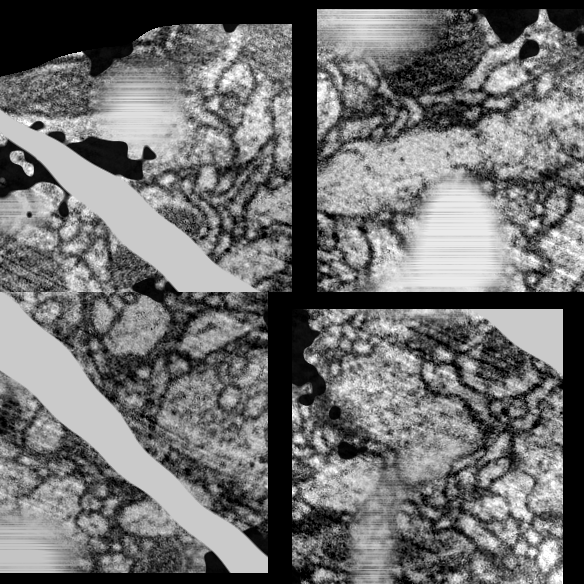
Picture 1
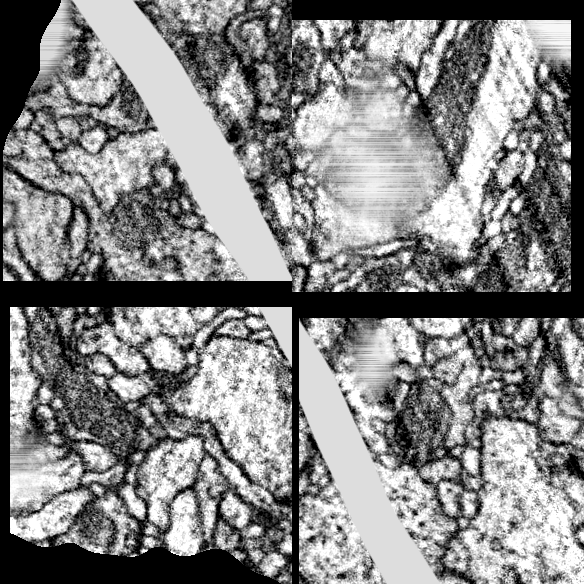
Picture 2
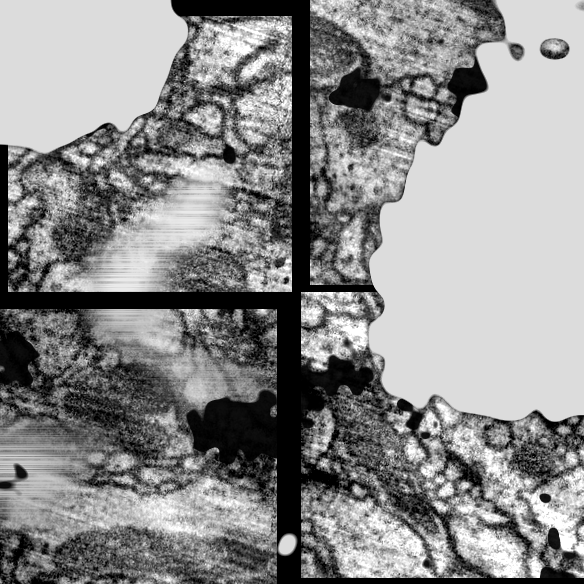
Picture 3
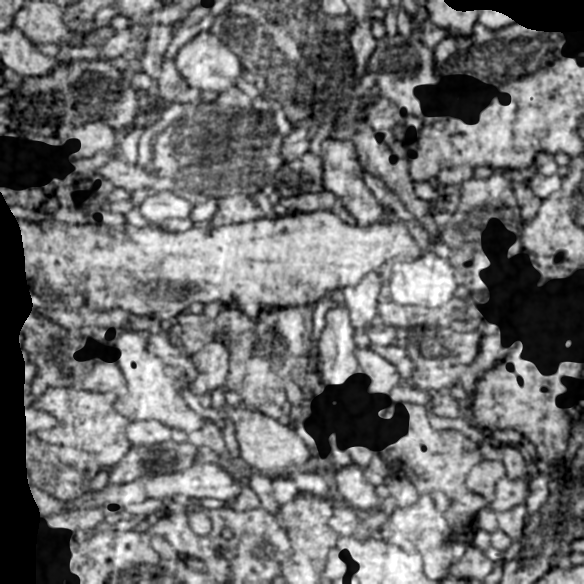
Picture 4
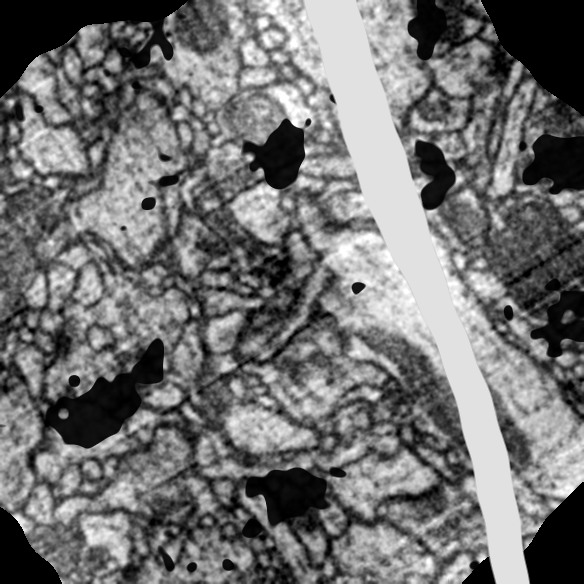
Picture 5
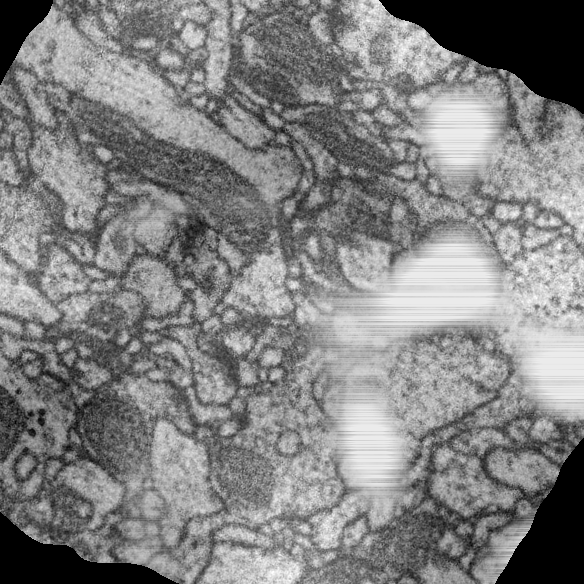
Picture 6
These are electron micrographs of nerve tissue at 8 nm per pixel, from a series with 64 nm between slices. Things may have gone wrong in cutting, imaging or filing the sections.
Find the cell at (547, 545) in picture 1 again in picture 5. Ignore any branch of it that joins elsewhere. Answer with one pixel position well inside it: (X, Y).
(28, 361)

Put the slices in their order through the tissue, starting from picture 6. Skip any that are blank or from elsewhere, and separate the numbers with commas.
6, 2, 3, 5, 4, 1

